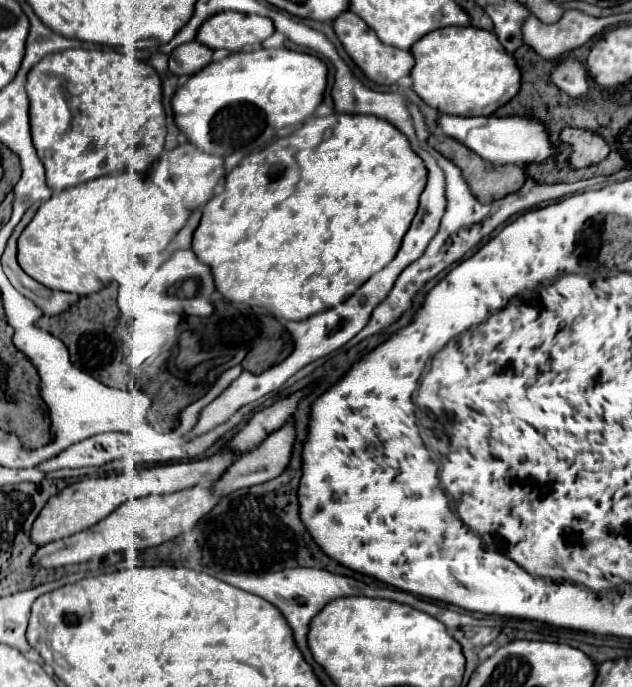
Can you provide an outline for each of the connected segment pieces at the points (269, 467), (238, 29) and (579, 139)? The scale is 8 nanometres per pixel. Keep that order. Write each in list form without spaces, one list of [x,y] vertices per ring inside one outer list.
[[[285,423],[281,429],[273,431],[265,441],[261,441],[255,449],[251,449],[249,453],[237,457],[237,463],[233,463],[233,467],[229,467],[229,471],[225,471],[225,475],[221,475],[221,479],[213,481],[211,487],[217,487],[217,495],[225,497],[237,489],[243,487],[253,487],[259,483],[265,483],[277,475],[283,473],[285,465],[289,463],[291,457],[291,449],[293,449],[293,441],[295,441],[295,431],[293,431],[293,423]]]
[[[223,11],[213,15],[197,33],[197,41],[211,49],[241,51],[245,45],[259,45],[273,35],[275,27],[269,17]]]
[[[567,127],[561,131],[561,141],[573,145],[573,153],[569,159],[577,169],[601,163],[609,155],[607,141],[599,133],[589,129]]]

